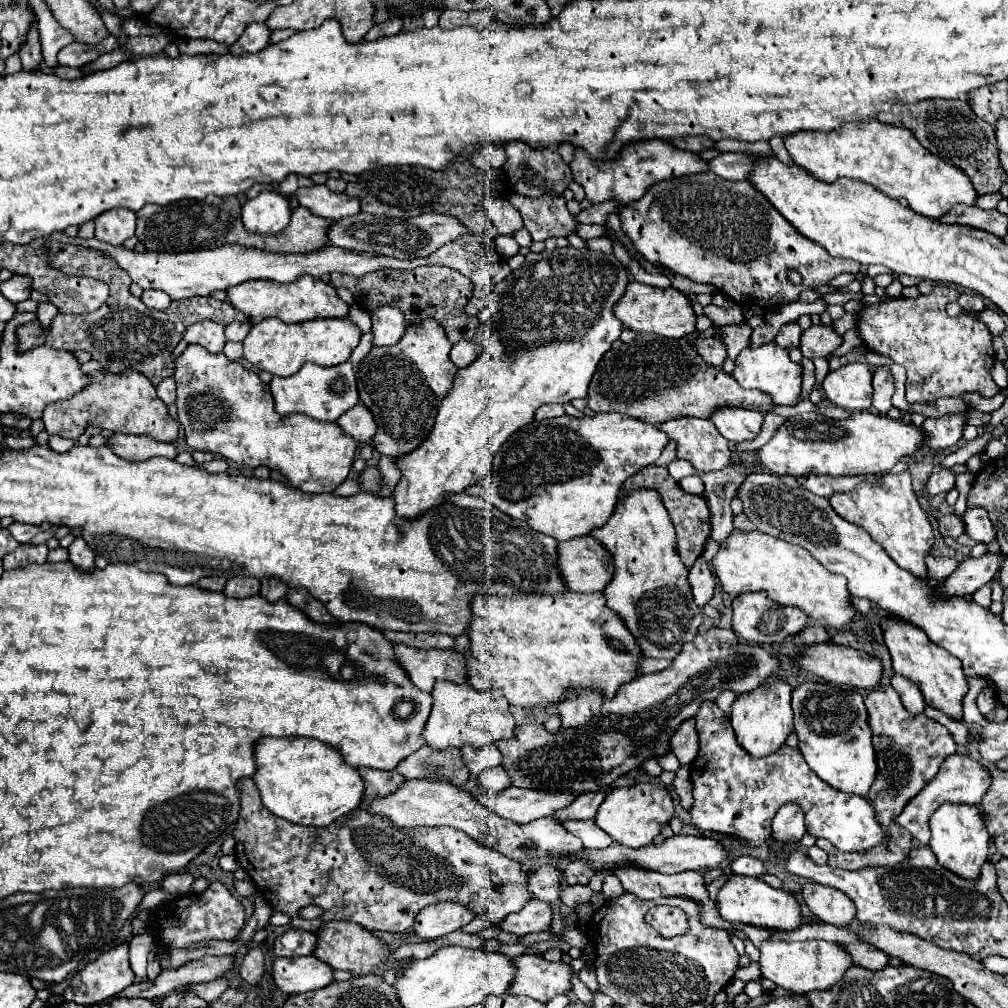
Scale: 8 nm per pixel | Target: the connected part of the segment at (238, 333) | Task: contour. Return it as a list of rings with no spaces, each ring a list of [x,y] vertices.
[[[232,322],[226,326],[226,338],[242,342],[246,338],[246,334],[250,332],[250,328],[252,328],[250,322]]]

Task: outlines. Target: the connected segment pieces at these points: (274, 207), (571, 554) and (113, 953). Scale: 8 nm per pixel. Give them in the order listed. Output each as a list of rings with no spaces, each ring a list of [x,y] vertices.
[[[260,192],[242,206],[244,228],[252,234],[278,234],[290,222],[288,198],[278,192]]]
[[[580,536],[558,542],[558,560],[562,580],[570,592],[602,592],[612,580],[610,554],[600,548],[592,536]]]
[[[130,942],[114,944],[114,946],[112,946],[108,952],[104,952],[100,958],[96,958],[94,962],[90,962],[88,966],[84,966],[80,972],[76,972],[76,974],[70,978],[68,988],[66,988],[64,994],[62,994],[64,1000],[90,1006],[90,1004],[102,1002],[102,1000],[106,1000],[106,998],[112,998],[114,994],[122,992],[126,986],[134,984],[136,976],[134,976],[132,968],[130,968],[128,950],[130,950]]]

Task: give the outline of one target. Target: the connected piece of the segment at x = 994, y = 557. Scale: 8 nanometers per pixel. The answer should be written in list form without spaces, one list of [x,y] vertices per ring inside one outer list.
[[[992,552],[984,554],[982,558],[966,558],[944,582],[944,596],[964,596],[976,592],[980,586],[984,586],[996,576],[996,570],[1000,570],[1002,560],[1004,556]]]

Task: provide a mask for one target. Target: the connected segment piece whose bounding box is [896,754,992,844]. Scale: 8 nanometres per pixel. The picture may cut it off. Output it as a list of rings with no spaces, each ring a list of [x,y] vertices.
[[[952,754],[944,760],[944,764],[940,766],[938,776],[928,782],[924,786],[924,790],[920,794],[916,794],[908,806],[904,808],[904,812],[896,818],[900,826],[904,826],[906,830],[912,832],[912,836],[916,840],[920,840],[922,844],[928,844],[930,840],[930,828],[928,828],[928,820],[934,814],[934,810],[944,804],[944,802],[954,802],[954,804],[980,804],[982,796],[986,794],[986,790],[990,788],[992,776],[990,770],[984,768],[978,760],[970,758],[970,756],[962,756],[962,754]]]

